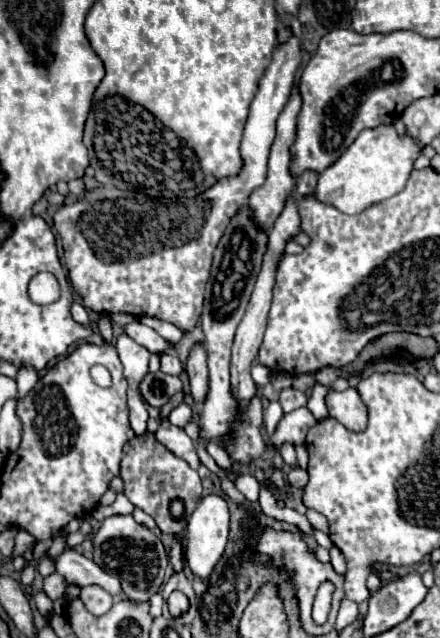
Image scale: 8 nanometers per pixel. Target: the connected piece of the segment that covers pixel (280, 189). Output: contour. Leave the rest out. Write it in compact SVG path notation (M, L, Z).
M298 85L292 87L292 93L290 93L290 99L286 103L286 107L282 109L280 117L278 117L278 123L276 123L276 141L270 149L270 157L268 157L268 173L266 173L266 181L252 191L250 195L250 201L248 205L252 207L252 211L256 211L256 219L260 219L260 223L264 223L264 227L272 229L274 221L278 219L278 215L282 213L288 197L292 195L294 187L296 187L296 175L290 171L290 165L292 165L292 145L296 141L296 131L298 131L298 115L300 115L300 109L302 109L302 97L300 97L300 91L298 91Z

